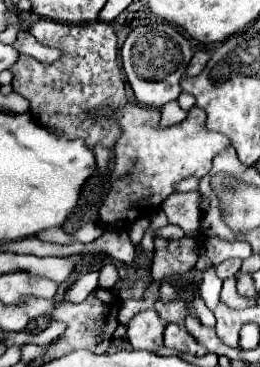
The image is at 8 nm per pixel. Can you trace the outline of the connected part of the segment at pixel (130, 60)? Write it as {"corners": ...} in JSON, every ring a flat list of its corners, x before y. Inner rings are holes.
{"corners":[[149,23,137,27,127,35,121,47,123,69,127,73,127,81,133,87,137,101,141,101,141,105,157,109,179,97,181,93,179,81,185,75,191,57,193,57,191,43,169,23]]}

